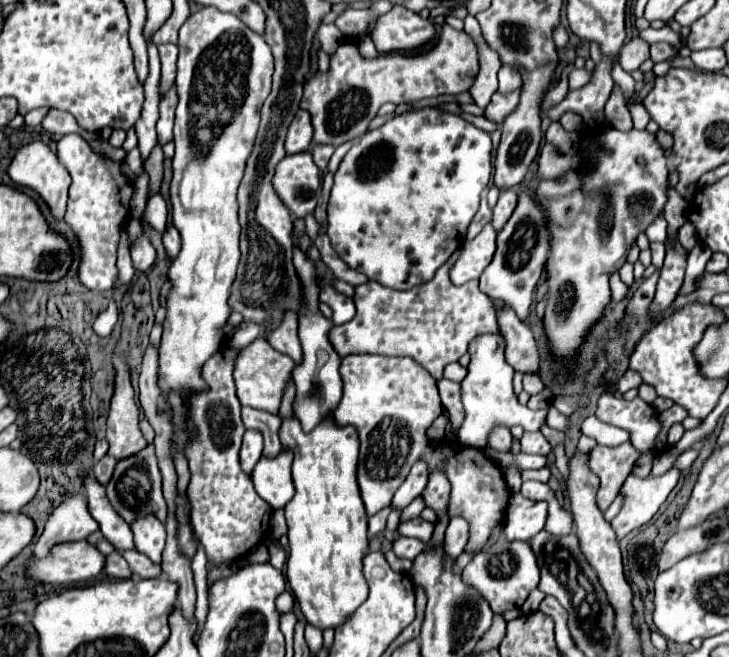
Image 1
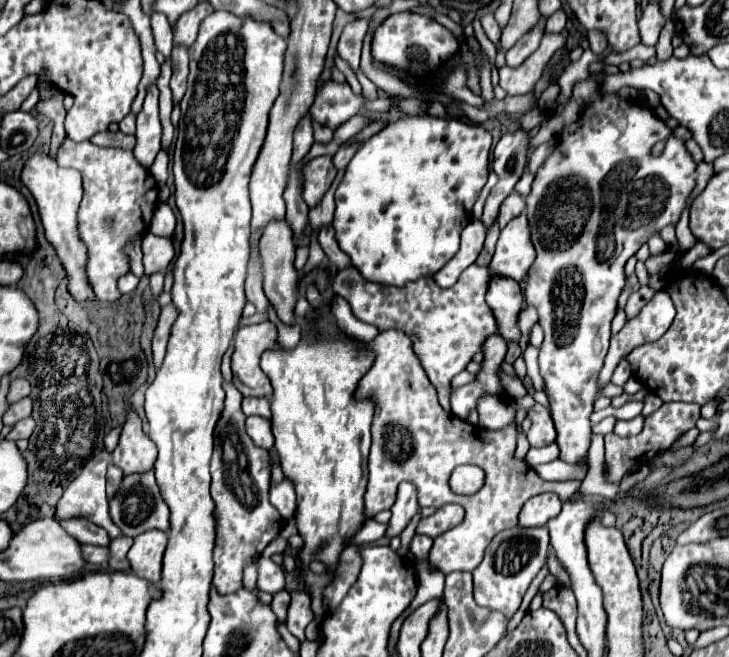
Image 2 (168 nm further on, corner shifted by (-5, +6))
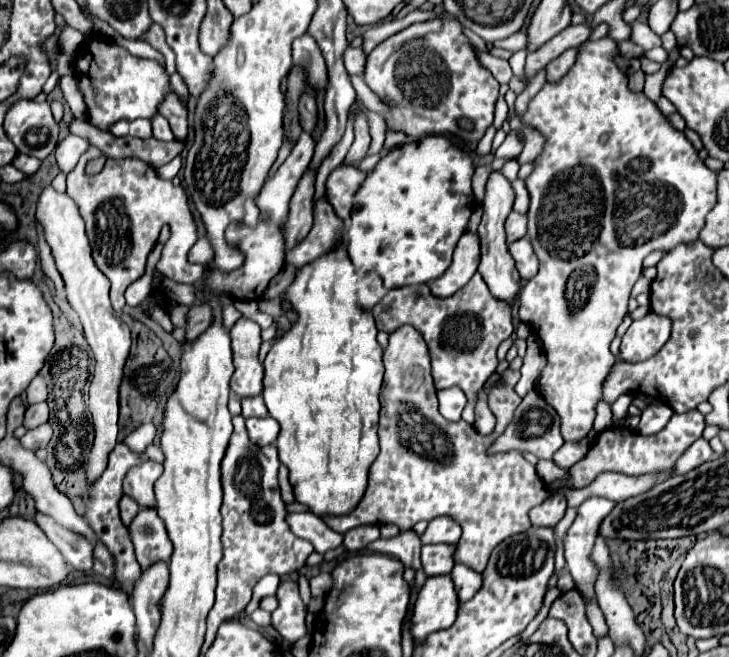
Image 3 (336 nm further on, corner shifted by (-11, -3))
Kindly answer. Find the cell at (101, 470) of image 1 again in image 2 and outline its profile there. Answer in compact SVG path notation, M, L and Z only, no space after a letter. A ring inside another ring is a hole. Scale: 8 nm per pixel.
M109 465L107 471L107 497L113 499L113 495L117 495L119 487L121 487L121 479L123 479L123 471L115 465Z

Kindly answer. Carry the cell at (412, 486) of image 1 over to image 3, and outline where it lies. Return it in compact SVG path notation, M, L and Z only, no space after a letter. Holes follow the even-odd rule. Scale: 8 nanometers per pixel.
M409 528L409 530L399 530L397 536L393 538L379 538L375 540L369 550L381 552L381 554L393 554L395 558L399 558L405 566L411 566L415 570L421 568L419 562L419 552L421 552L421 536Z

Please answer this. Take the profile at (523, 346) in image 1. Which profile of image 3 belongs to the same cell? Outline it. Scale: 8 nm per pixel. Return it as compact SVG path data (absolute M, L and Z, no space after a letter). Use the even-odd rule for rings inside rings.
M491 172L489 182L487 182L487 194L483 200L483 220L479 224L479 238L481 238L481 264L479 264L479 274L483 276L485 284L489 286L491 294L501 300L507 302L509 306L513 304L515 296L521 290L521 276L515 268L515 260L511 258L509 250L507 250L507 242L505 242L505 220L509 216L509 212L513 210L513 200L515 200L515 192L511 182L503 176L503 172Z

